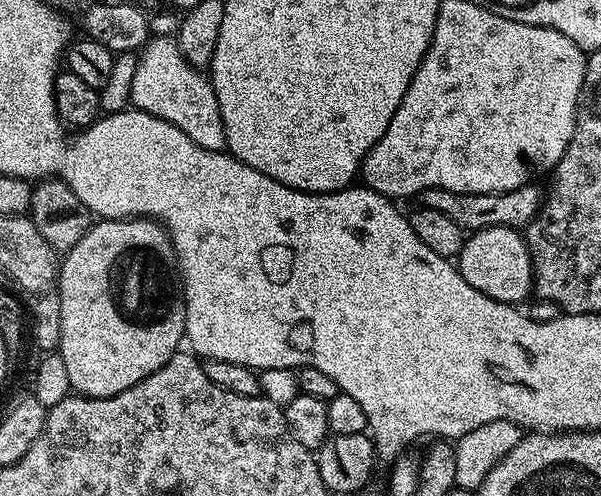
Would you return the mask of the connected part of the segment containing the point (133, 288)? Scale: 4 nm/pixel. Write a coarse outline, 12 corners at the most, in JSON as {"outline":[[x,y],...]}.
{"outline":[[103,220],[58,269],[71,389],[115,396],[179,351],[170,234]]}

